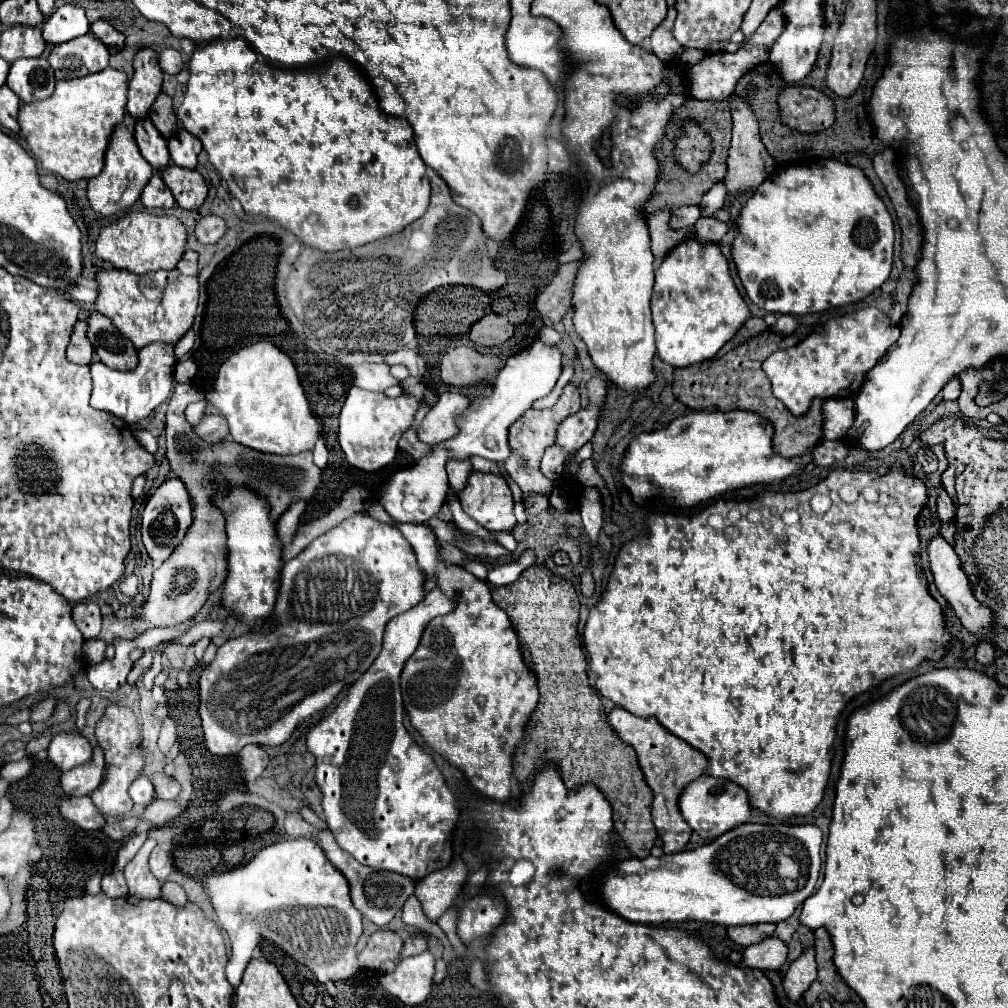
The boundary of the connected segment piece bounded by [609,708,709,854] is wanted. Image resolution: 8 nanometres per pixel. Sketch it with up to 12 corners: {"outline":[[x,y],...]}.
{"outline":[[623,708],[609,726],[637,752],[653,792],[651,814],[665,854],[693,830],[679,792],[705,774],[707,756],[653,716]]}

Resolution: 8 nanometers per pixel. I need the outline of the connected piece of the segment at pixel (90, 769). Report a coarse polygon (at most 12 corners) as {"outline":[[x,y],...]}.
{"outline":[[95,746],[93,764],[61,776],[67,796],[87,796],[101,784],[103,750]]}

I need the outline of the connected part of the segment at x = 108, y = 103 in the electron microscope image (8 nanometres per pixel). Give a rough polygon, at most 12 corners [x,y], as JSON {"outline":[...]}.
{"outline":[[127,76],[59,80],[19,126],[39,164],[65,180],[103,170],[125,118]]}

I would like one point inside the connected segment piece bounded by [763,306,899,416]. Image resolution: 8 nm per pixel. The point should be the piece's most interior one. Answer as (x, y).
(831, 362)

